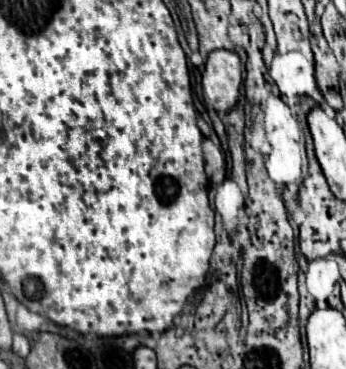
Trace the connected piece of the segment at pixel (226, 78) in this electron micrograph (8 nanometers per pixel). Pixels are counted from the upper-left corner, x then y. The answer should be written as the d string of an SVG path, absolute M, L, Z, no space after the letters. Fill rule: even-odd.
M215 49L209 53L203 71L203 99L217 113L227 113L239 99L241 61L233 51Z

